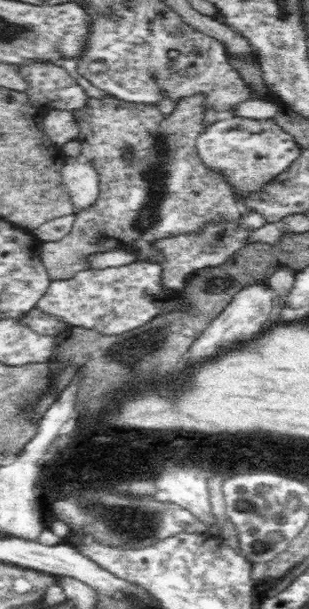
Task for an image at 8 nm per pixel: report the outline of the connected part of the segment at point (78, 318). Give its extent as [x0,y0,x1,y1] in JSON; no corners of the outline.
[38,261,188,335]

